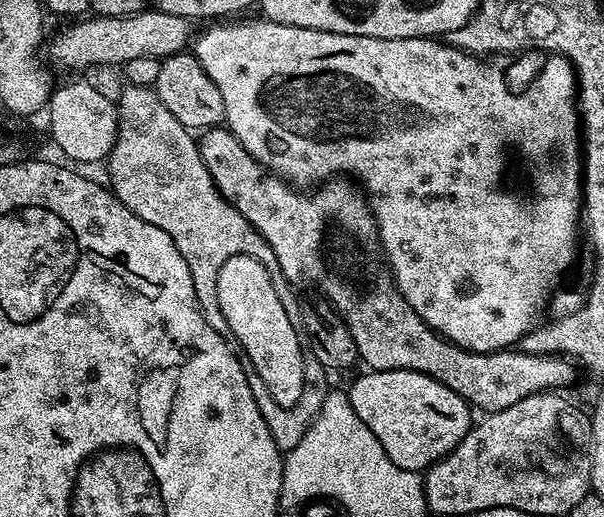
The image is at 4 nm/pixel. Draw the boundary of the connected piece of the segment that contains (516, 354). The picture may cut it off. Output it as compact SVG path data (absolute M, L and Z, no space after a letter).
M228 127L210 128L202 136L205 137L200 137L199 140L201 157L211 174L213 185L221 191L221 197L229 204L235 205L239 214L243 214L243 218L247 218L247 222L268 242L277 259L280 275L286 276L294 286L314 284L330 300L326 301L341 317L347 330L351 330L351 338L355 338L360 363L365 363L366 369L375 372L422 372L443 382L443 386L455 390L455 394L462 396L466 404L474 409L482 408L482 413L485 414L507 410L507 406L515 406L515 402L523 402L523 398L536 392L565 390L561 388L567 387L576 378L578 369L568 356L559 356L552 352L535 354L520 350L468 352L458 344L450 344L426 326L423 318L419 318L419 314L415 314L415 310L407 306L400 290L394 284L393 273L389 271L381 250L377 220L373 217L370 201L352 179L330 178L312 190L298 190L281 177L274 176L255 158L251 158L251 154L243 150L243 146L233 137Z

